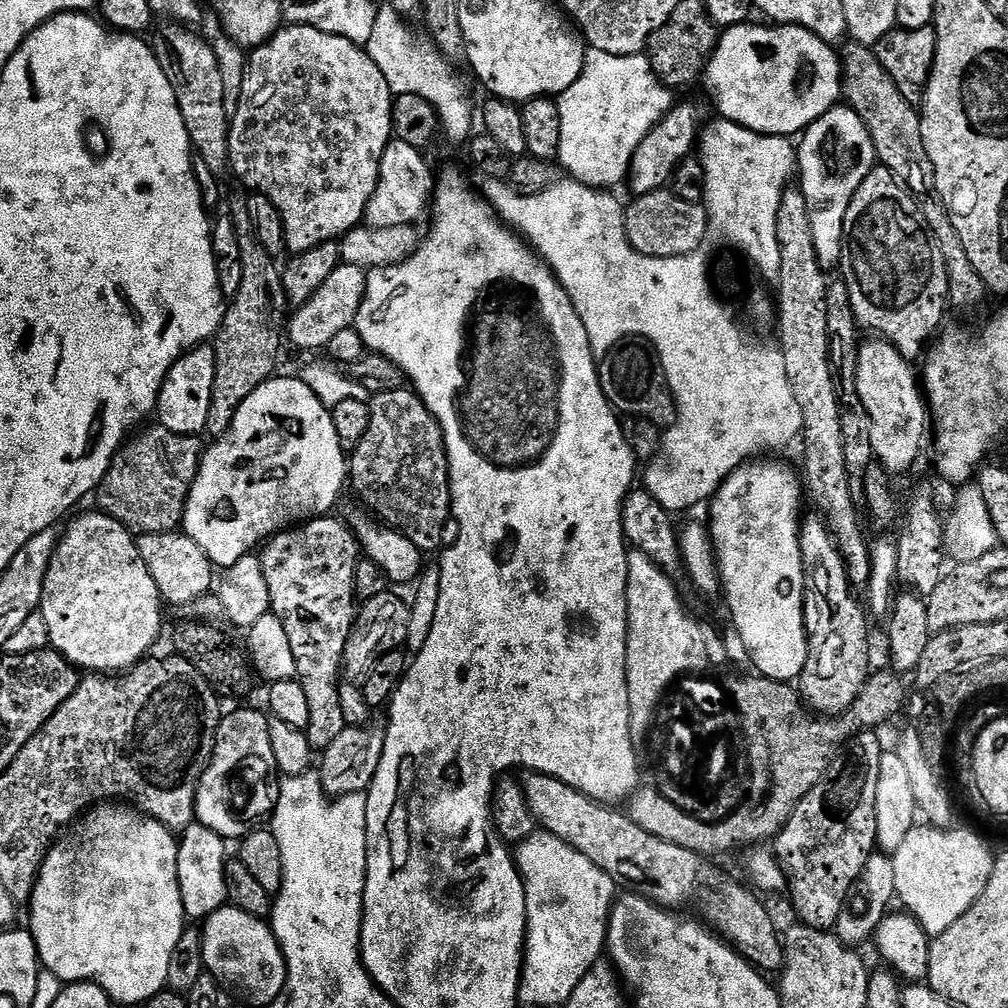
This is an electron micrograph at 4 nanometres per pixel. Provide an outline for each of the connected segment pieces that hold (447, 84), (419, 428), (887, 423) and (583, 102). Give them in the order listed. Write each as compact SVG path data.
M391 6L381 7L374 18L374 30L366 45L370 58L374 58L374 66L382 70L382 78L386 78L386 86L390 86L393 97L402 94L418 94L418 98L426 98L430 106L439 116L439 127L442 136L452 144L467 145L474 135L472 129L472 100L468 97L468 88L459 76L457 69L427 39L419 40L408 29L403 15Z
M407 387L390 390L386 394L372 396L368 405L370 426L362 434L362 442L350 453L350 488L365 504L367 511L377 521L383 522L395 532L400 532L421 554L439 553L445 547L444 527L449 527L452 502L448 494L448 465L444 454L444 435L440 424L430 414L415 391Z
M868 338L860 344L858 354L858 370L856 381L858 382L858 398L862 398L862 406L866 406L866 414L870 418L870 446L875 463L884 469L885 473L908 472L912 463L920 456L920 447L924 444L924 427L929 427L930 414L926 409L926 400L922 395L918 376L912 373L913 368L909 361L905 360L900 351L883 338Z
M597 48L585 51L584 69L578 78L578 82L574 82L574 86L570 86L570 90L560 93L558 97L560 121L562 122L562 138L560 139L560 155L558 157L559 167L563 169L571 179L577 180L579 184L585 184L590 188L612 190L615 189L615 184L623 185L628 179L628 167L634 158L634 150L638 150L638 146L642 146L642 138L646 138L646 134L650 134L652 127L654 127L667 112L672 111L674 107L674 99L672 100L672 96L674 96L673 89L665 85L663 81L656 76L647 55L615 56L614 54L606 54Z

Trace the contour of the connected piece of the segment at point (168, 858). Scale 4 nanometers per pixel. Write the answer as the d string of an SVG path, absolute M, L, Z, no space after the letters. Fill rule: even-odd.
M105 802L88 809L79 820L75 821L53 843L47 858L42 862L40 877L32 891L30 909L32 908L32 925L30 931L36 943L36 955L47 971L53 972L61 982L91 982L106 990L112 999L113 1005L140 1004L147 1005L154 994L168 988L170 974L170 958L174 954L174 946L178 938L182 938L186 927L186 915L183 910L182 894L179 892L178 882L178 840L166 826L162 826L154 818L144 815L143 812L132 806L125 806L120 802Z

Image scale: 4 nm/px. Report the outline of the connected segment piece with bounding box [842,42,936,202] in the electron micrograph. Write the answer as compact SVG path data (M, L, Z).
M848 42L843 45L843 48L842 96L847 107L853 108L858 118L862 118L874 142L877 161L883 167L889 168L917 201L925 202L924 200L933 199L936 175L930 158L926 154L926 146L922 146L919 111L910 101L902 98L898 86L894 86L890 74L882 70L876 53L871 47Z

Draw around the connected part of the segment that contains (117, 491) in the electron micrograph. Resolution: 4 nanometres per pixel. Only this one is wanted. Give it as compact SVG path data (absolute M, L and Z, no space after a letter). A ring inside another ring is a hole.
M159 426L147 428L137 431L112 459L110 470L104 476L104 497L99 504L137 537L174 532L183 525L184 507L202 455L202 444L200 448L197 437L174 434L174 430Z

